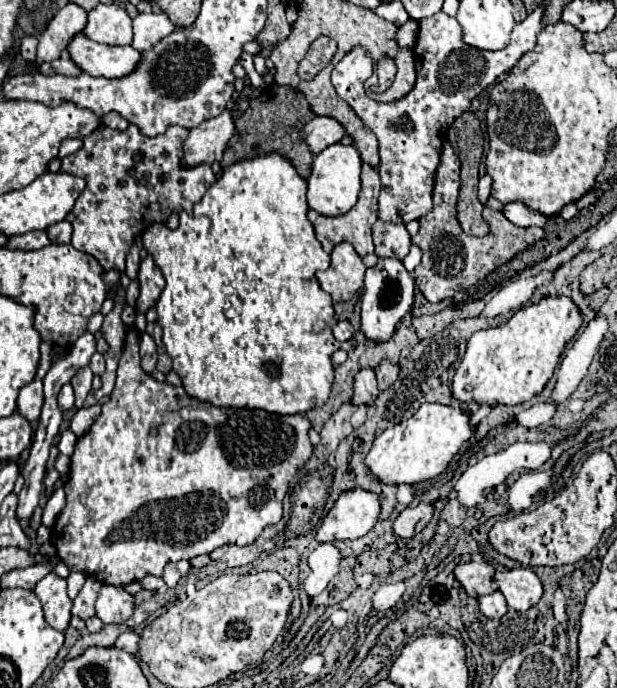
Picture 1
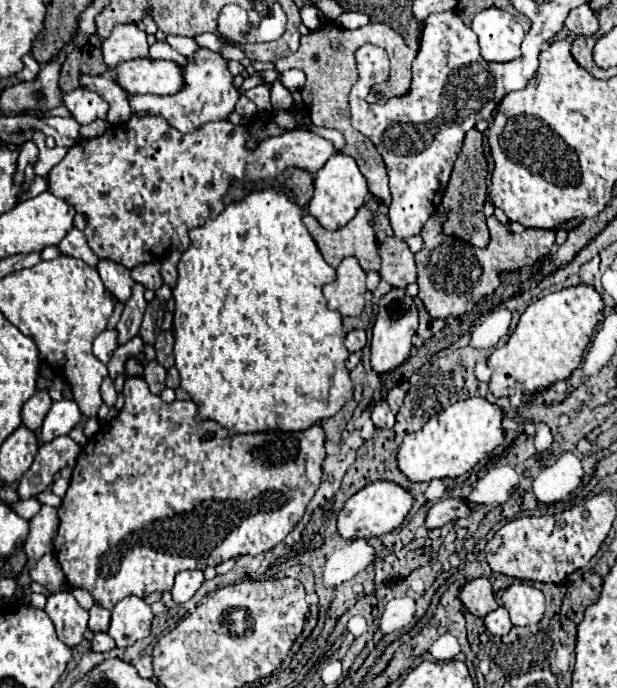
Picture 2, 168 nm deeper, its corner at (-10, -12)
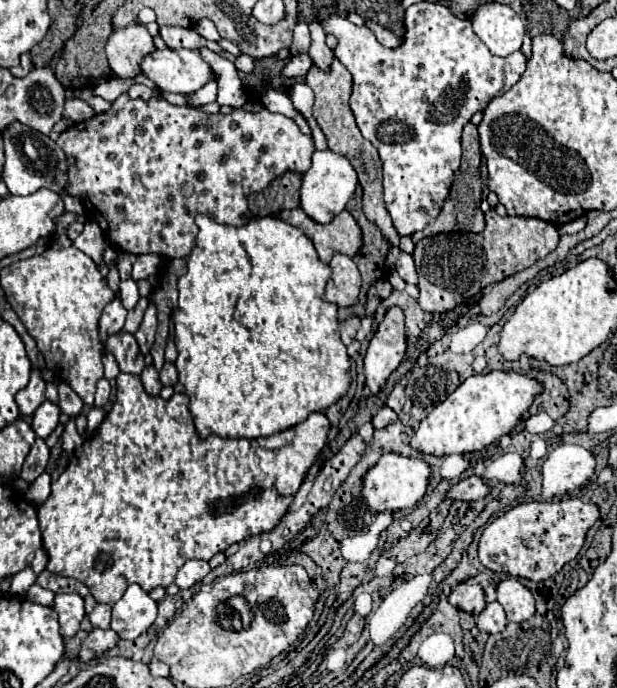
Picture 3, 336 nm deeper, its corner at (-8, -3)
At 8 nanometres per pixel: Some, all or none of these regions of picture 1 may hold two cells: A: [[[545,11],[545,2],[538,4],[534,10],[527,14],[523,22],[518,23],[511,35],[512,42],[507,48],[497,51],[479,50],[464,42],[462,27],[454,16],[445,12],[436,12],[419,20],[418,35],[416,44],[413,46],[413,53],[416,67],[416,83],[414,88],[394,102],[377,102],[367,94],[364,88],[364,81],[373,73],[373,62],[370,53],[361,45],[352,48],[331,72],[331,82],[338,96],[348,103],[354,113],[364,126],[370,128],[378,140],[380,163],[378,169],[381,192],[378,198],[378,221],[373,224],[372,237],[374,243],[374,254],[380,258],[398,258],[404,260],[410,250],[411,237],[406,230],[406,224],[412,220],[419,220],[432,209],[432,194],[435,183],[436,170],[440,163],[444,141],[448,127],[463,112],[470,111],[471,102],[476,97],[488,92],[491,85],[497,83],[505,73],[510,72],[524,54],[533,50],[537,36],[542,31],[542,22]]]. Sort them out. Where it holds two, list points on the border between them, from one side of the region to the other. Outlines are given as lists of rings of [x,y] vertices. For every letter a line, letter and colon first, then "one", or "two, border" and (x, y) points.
A: two, border (379, 220), (403, 223), (405, 225)

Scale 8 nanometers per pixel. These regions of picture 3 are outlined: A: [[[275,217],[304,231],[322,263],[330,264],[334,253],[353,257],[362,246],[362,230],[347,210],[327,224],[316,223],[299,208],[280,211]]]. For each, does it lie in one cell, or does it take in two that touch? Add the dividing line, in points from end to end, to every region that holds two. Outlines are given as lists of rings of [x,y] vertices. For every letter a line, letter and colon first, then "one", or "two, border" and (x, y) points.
A: one

